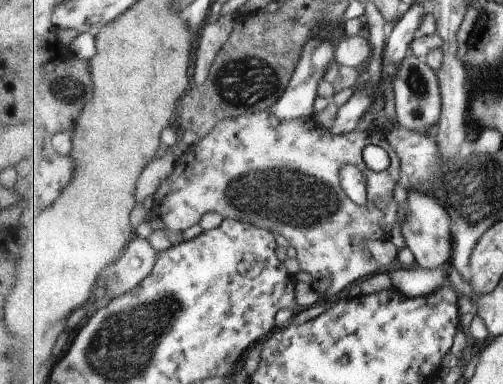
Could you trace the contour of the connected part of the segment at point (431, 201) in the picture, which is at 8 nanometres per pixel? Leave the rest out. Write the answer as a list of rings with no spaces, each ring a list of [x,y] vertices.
[[[411,189],[407,196],[407,211],[400,232],[409,248],[415,254],[419,267],[438,269],[451,263],[454,238],[452,236],[452,218],[445,207],[429,193]]]

